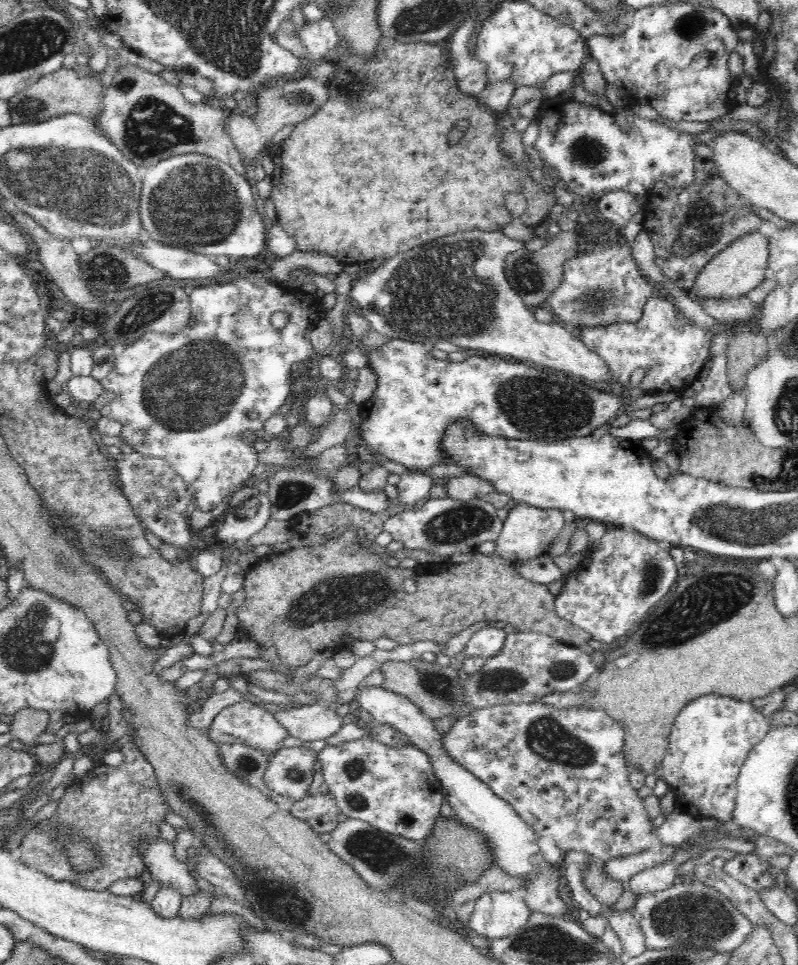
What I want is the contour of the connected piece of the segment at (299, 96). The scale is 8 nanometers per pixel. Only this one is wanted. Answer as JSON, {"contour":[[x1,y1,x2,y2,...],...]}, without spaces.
{"contour":[[300,74,288,77,258,92,259,111,251,117,242,116,240,110,226,114,225,128,233,138,244,163,252,166,263,157,264,150,276,132,280,132,286,124,295,124,311,117,329,99,328,83,318,81,314,77]]}

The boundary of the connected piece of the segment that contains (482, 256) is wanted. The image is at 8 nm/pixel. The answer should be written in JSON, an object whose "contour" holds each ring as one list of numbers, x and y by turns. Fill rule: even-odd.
{"contour":[[474,229,443,236,442,238,428,241,408,252,403,252,399,255,393,256,374,270,366,271,366,276,364,276,364,278,361,276,358,279,358,282,356,282,354,288,352,288,352,292,349,292,350,298,352,298,352,301,356,300,358,306,360,306,364,314,367,315,366,321,368,324,374,328,376,332,379,332,385,337,420,342,431,347,438,344,438,342,446,340,452,344,456,344,457,346,464,346,466,349,474,348,474,350,486,350,486,352,490,352,490,354,498,354,498,356,514,356,516,360,524,360,524,362,534,362,534,364,550,366,550,370,558,370,558,373,574,376,574,378,584,380,586,384,591,386,595,384,607,384,610,386,613,382,616,383,615,380,613,380,612,371,608,364,605,363,605,360,601,358,597,352,589,349,580,339,579,335,555,321,551,323,538,322,534,317,533,309,526,306,524,301,522,301,522,297,518,296,518,294,512,290,510,283,508,283,508,279,506,279,506,273,504,273,504,258,508,256,508,253,516,252,523,246,523,241,508,238,503,231,500,230,490,232]]}

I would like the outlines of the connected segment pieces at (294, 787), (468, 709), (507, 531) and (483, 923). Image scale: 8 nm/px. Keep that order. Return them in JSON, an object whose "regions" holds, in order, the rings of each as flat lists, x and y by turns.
{"regions":[[[281,746,268,758,264,772,266,787,282,796,291,796,300,800,308,795,308,786,312,784,316,752,303,747]],[[418,658,408,662,390,661,382,665,380,670,386,677,383,687,407,696,429,719,454,717,456,722,459,718,475,712,463,689,463,675,452,666,442,667,434,662,420,661]],[[524,503,513,504,509,507,508,517,503,521,503,530,495,541,498,545,496,554,516,562,548,554,552,542,564,526,564,514,560,510,538,509]],[[490,892,476,900,466,929,472,935,500,940,516,934,529,920,531,909,523,896,508,892]]]}

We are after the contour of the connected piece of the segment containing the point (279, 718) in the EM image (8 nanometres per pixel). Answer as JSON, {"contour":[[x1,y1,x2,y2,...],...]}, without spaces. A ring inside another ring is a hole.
{"contour":[[320,702,312,705,296,704,296,707,288,709,278,708,274,712,274,719,290,736,304,742,325,739,338,732,342,726,342,720,336,715,336,711,322,706]]}

